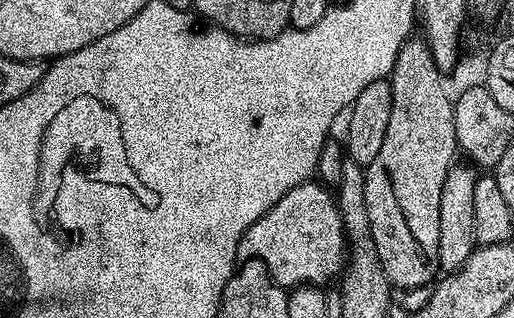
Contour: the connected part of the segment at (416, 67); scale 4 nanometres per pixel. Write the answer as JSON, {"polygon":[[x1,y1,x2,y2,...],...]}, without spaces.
{"polygon":[[408,38,394,61,390,76,390,125,386,125,386,137,378,157,367,164,364,172,366,211,376,256,389,284,396,289,427,288,440,271,438,211,446,177,458,156,454,99,448,96,444,79,424,38]]}

